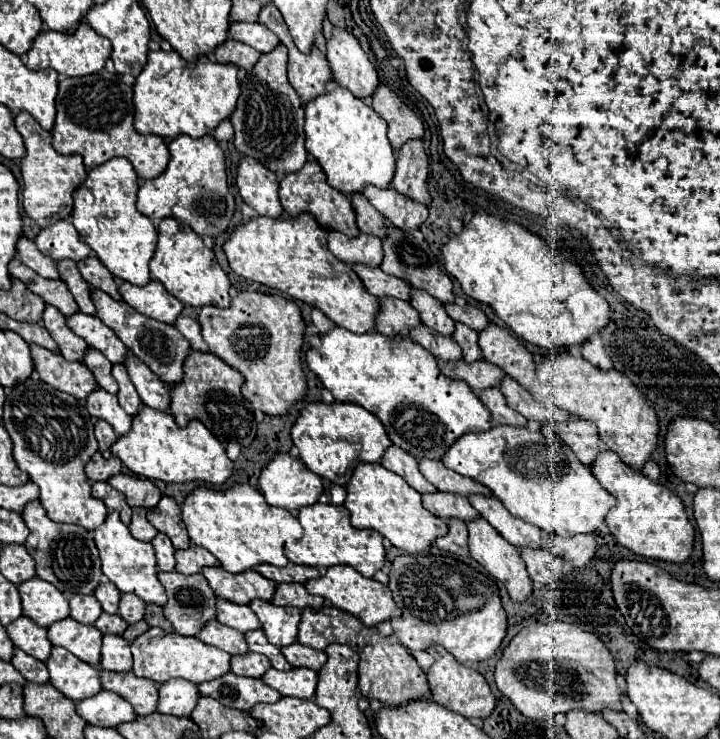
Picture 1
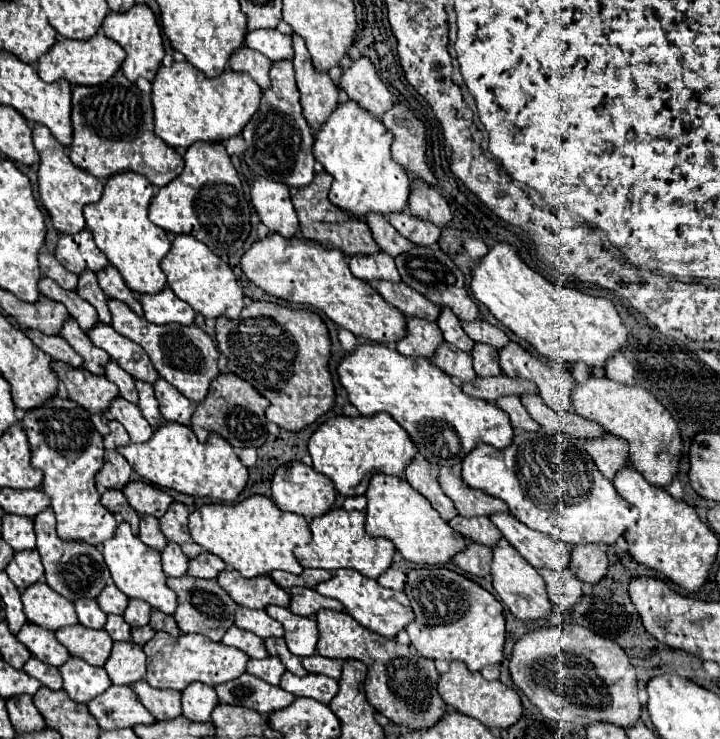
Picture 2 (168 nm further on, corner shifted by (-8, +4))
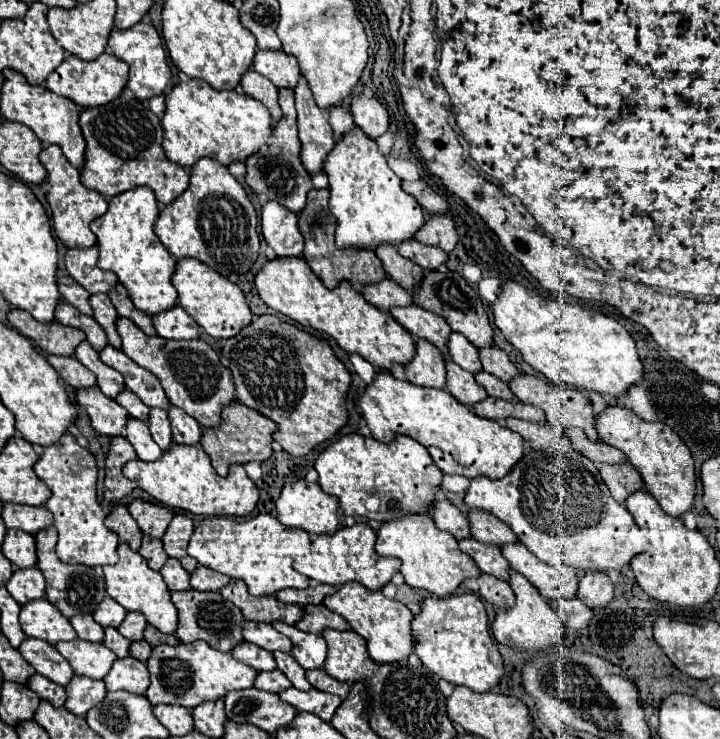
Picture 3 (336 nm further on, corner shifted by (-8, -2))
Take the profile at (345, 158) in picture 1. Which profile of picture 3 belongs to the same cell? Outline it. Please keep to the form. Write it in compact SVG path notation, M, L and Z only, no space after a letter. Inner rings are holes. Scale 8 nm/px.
M358 127L336 143L326 159L324 171L330 179L330 211L338 219L338 249L376 249L382 243L398 247L398 243L412 239L426 223L424 209L402 189L402 181L388 167L376 141L366 137Z

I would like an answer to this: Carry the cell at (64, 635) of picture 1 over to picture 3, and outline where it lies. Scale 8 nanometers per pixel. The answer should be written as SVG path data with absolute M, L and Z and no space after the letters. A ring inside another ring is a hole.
M74 639L74 641L58 643L56 649L70 663L76 675L90 677L90 679L106 677L112 663L116 661L116 655L112 655L112 651L102 643Z

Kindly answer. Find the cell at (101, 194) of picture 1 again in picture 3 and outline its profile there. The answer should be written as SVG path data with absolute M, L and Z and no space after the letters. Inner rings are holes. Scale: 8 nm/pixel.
M138 187L124 191L110 199L106 215L92 221L92 231L98 237L100 261L104 271L116 273L120 283L128 289L132 303L146 311L148 315L162 313L176 307L178 293L172 285L172 275L176 269L176 259L166 251L154 233L154 223L158 219L158 203L148 187Z

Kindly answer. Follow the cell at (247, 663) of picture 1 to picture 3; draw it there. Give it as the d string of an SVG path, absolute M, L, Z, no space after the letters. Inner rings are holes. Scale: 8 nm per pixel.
M268 671L268 673L258 673L254 687L262 689L262 691L270 691L270 693L280 693L284 689L288 689L292 683L286 679L286 675L282 675L282 671Z

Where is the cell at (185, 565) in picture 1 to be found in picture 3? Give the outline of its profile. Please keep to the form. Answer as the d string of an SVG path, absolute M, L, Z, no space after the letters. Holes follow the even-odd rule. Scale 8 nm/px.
M202 565L190 577L190 585L196 591L220 591L228 583L230 583L230 577L226 577L218 571L212 571L208 567L202 567Z

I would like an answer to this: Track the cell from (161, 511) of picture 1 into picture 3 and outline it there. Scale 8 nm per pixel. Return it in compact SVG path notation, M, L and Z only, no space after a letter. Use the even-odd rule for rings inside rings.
M178 513L174 515L174 519L170 521L168 525L168 531L164 533L162 537L162 543L164 543L164 549L168 553L168 557L174 557L182 563L182 567L192 573L196 567L198 567L198 561L192 559L188 553L186 553L186 547L188 547L188 541L194 533L194 523L190 517L186 517L184 513Z

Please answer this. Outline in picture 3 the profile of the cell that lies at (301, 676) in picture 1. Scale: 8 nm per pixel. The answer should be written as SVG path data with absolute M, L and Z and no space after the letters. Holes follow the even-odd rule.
M294 687L286 689L286 691L280 691L278 697L292 705L296 711L306 711L306 713L314 713L318 715L320 719L324 719L326 723L330 723L332 715L336 713L338 705L342 703L336 695L330 695L330 693L322 693L318 689L310 689L310 691L296 691Z

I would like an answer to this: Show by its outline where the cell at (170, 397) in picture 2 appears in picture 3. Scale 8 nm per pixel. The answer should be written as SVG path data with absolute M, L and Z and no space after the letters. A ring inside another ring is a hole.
M170 407L168 411L170 423L172 423L172 433L174 433L174 443L178 445L198 445L200 437L202 437L202 427L198 425L198 421L190 415L186 415L184 411L180 411L178 407Z

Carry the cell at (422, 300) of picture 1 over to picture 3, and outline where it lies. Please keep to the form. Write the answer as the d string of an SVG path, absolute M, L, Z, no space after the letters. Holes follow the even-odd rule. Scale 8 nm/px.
M452 333L452 335L450 335L448 349L450 349L452 361L458 363L462 369L470 371L472 375L476 375L476 373L482 371L482 363L480 363L480 359L478 359L478 349L476 349L464 335Z

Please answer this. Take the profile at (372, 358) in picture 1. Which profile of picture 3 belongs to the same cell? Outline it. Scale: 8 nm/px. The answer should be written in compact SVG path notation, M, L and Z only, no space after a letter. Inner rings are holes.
M380 371L376 381L366 387L358 405L362 407L364 419L376 441L390 443L396 433L412 437L428 449L438 469L446 475L462 475L468 479L482 475L488 479L502 479L524 455L524 441L518 433L492 419L474 415L444 389L414 387L408 381L398 381L386 371Z

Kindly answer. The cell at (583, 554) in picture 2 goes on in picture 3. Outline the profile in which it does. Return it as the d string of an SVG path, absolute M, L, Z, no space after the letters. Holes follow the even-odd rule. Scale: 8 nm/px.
M586 571L580 579L578 599L590 609L604 609L614 599L614 585L602 571Z

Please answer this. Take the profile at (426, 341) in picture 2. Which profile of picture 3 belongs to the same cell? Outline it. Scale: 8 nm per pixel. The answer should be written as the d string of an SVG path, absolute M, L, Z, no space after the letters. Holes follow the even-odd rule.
M418 339L416 343L416 357L406 367L408 381L420 387L432 387L432 389L446 389L446 365L442 361L442 355L438 349L424 339Z

